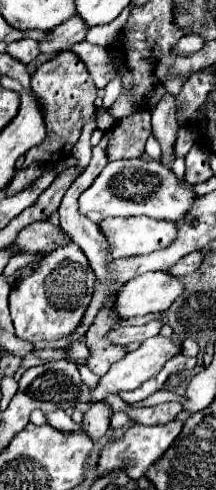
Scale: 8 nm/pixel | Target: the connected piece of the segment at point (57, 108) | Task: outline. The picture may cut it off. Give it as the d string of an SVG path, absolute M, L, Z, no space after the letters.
M71 50L61 52L59 56L51 58L49 62L41 64L35 70L35 74L31 76L31 92L43 108L43 120L45 120L47 136L39 146L33 146L25 154L25 164L23 166L63 162L71 154L71 148L75 146L75 142L79 140L83 124L95 112L93 100L97 98L97 88L91 80L91 74L89 74L87 66L81 60L77 60L77 54L73 54Z

